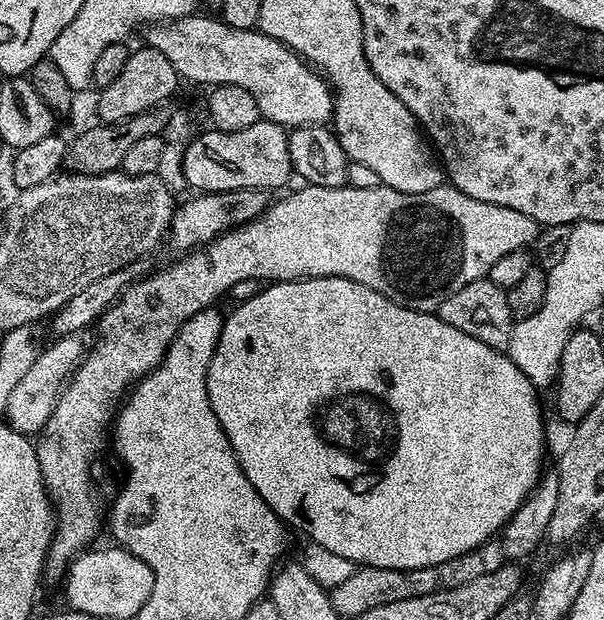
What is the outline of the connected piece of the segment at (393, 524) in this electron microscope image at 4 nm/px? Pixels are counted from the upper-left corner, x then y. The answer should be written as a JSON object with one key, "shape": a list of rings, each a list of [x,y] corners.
{"shape":[[[341,277],[295,279],[292,283],[271,283],[255,297],[240,302],[236,311],[223,320],[221,337],[211,358],[207,374],[209,405],[235,450],[237,461],[249,477],[249,485],[273,509],[288,528],[304,531],[310,542],[325,545],[356,565],[416,571],[441,565],[494,540],[513,513],[535,490],[543,464],[543,411],[539,408],[537,388],[510,357],[489,345],[445,325],[438,314],[414,311],[389,301],[381,293]]]}

